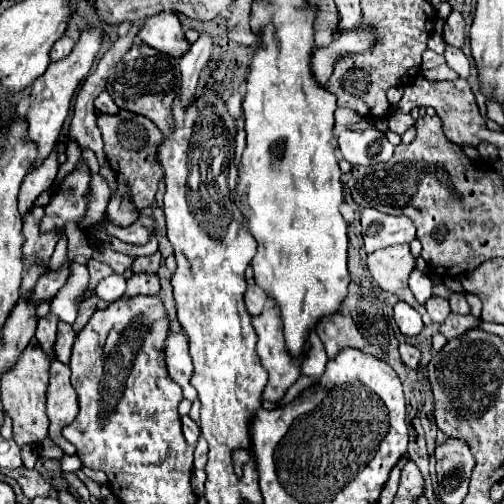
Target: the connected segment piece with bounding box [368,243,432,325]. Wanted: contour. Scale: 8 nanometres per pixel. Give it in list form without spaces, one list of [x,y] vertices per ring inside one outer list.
[[[392,245],[388,249],[378,249],[376,253],[368,255],[368,269],[374,277],[374,281],[388,293],[394,293],[400,301],[406,301],[412,305],[420,315],[424,325],[430,325],[432,320],[424,305],[420,305],[410,287],[408,287],[408,275],[416,267],[416,257],[410,253],[410,245]]]

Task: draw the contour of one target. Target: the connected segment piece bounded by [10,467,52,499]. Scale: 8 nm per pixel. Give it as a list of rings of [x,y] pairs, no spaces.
[[[16,469],[16,471],[10,471],[12,477],[20,483],[24,495],[28,499],[34,499],[34,497],[50,497],[52,493],[52,487],[42,479],[42,475],[36,471],[36,469]]]

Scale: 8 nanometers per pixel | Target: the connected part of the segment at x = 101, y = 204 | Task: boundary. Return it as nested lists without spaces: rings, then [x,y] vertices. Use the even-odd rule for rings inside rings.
[[[92,175],[90,181],[90,199],[88,199],[88,215],[84,219],[84,223],[80,223],[80,229],[84,229],[84,225],[92,225],[96,221],[102,219],[106,205],[110,199],[110,189],[106,185],[106,181],[100,175]]]

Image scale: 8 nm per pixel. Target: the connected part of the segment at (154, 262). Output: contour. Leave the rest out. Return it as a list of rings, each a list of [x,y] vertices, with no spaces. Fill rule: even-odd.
[[[158,251],[152,257],[136,257],[136,261],[132,263],[134,273],[140,273],[140,271],[158,271],[158,267],[160,267],[160,253]]]

